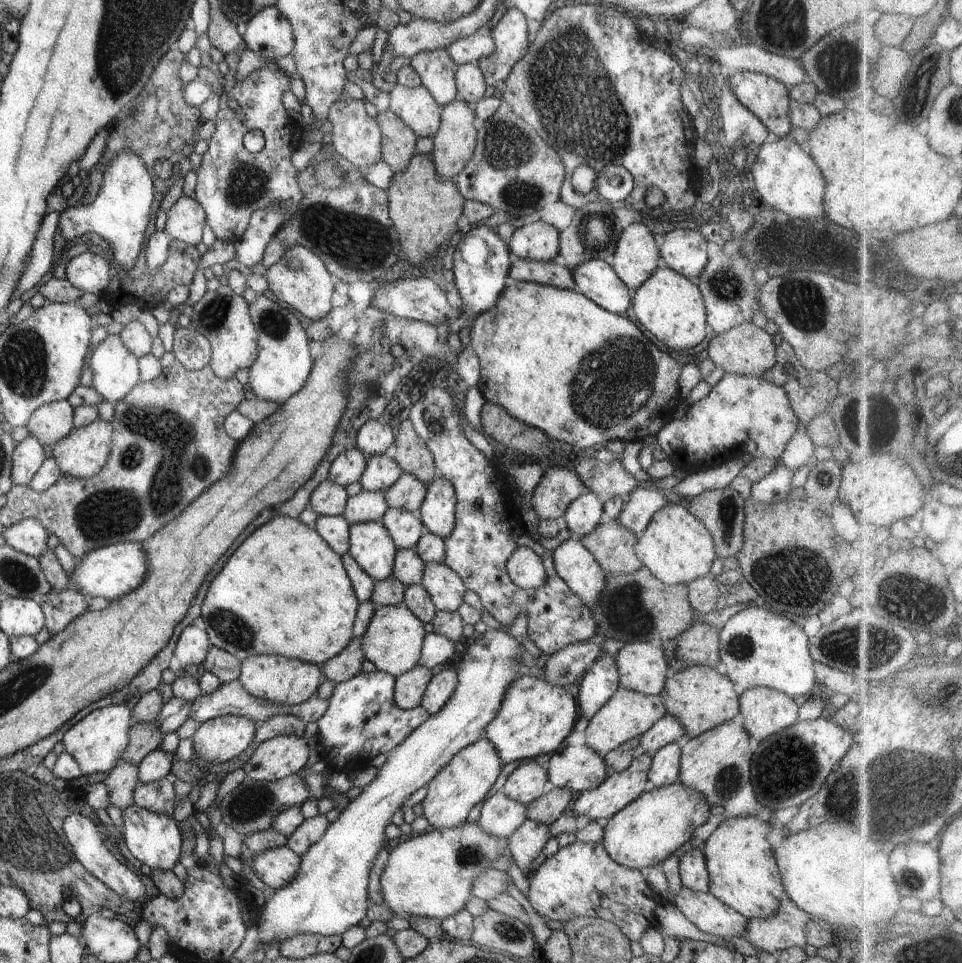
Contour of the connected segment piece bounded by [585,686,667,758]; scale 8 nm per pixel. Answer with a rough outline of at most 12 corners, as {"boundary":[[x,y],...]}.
{"boundary":[[619,686],[589,718],[586,745],[604,758],[666,713],[662,695]]}

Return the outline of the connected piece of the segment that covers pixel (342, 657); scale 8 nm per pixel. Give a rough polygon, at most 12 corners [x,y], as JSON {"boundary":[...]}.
{"boundary":[[361,637],[323,664],[324,679],[341,683],[362,672]]}

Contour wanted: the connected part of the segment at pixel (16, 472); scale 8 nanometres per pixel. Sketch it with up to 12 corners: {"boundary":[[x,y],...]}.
{"boundary":[[32,434],[11,456],[14,485],[27,485],[47,459]]}

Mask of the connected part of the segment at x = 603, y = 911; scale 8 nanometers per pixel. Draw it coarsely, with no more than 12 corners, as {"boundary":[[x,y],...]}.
{"boundary":[[578,840],[528,876],[531,905],[562,924],[604,919],[638,942],[645,871]]}

